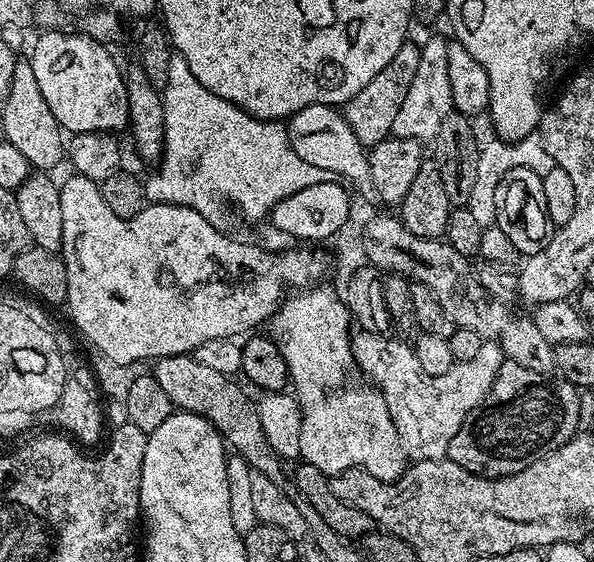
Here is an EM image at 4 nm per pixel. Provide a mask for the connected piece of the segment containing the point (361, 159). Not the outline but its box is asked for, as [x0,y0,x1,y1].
[286,104,369,182]

